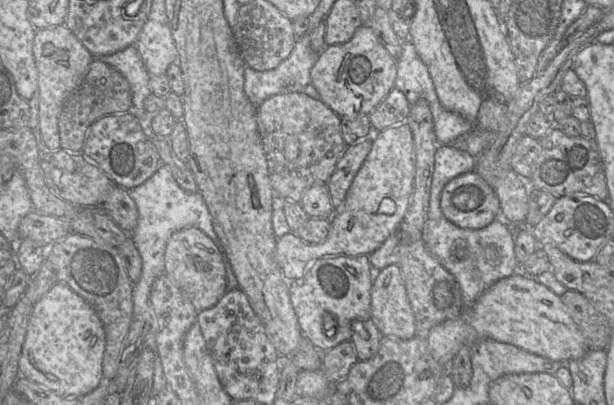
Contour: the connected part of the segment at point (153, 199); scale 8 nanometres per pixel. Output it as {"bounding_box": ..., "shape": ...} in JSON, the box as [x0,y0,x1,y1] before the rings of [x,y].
{"bounding_box":[129,165,222,352],"shape":[[[160,165],[148,180],[130,189],[129,195],[138,209],[137,225],[129,235],[142,258],[142,274],[136,288],[138,313],[141,314],[141,318],[138,319],[144,320],[148,324],[146,347],[156,352],[158,325],[150,304],[150,291],[155,279],[165,274],[164,257],[168,240],[174,232],[187,227],[194,227],[200,229],[211,238],[220,250],[222,250],[222,245],[214,231],[212,217],[202,195],[199,192],[191,193],[182,189],[175,181],[167,165]]]}

